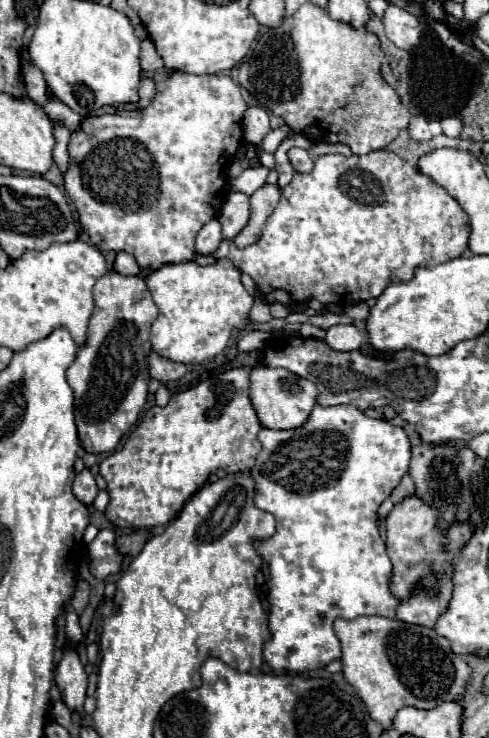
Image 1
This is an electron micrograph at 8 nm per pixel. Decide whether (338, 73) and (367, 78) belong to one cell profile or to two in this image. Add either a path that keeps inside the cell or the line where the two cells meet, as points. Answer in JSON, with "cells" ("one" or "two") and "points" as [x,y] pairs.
{"cells":"one","points":[[353,77]]}

